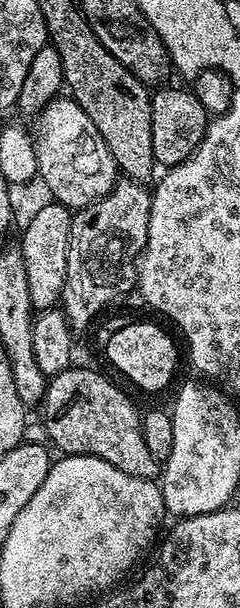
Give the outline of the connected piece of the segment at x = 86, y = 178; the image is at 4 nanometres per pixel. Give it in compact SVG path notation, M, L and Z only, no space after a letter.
M59 96L51 100L38 118L40 126L36 131L36 167L39 179L43 180L51 196L57 203L64 204L73 210L79 210L100 200L116 185L118 169L114 162L114 154L110 154L106 142L102 142L102 134L98 134L94 122L86 112L68 96Z

